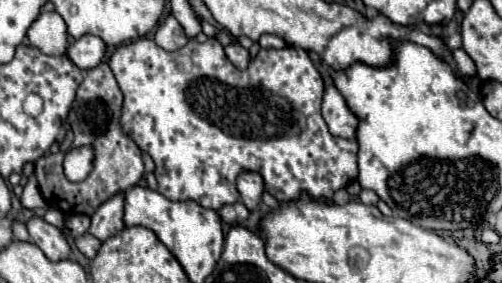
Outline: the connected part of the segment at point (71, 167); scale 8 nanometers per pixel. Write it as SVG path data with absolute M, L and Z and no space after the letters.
M82 147L66 153L66 177L70 181L86 179L88 173L92 171L92 159L94 159L94 153L90 147Z

